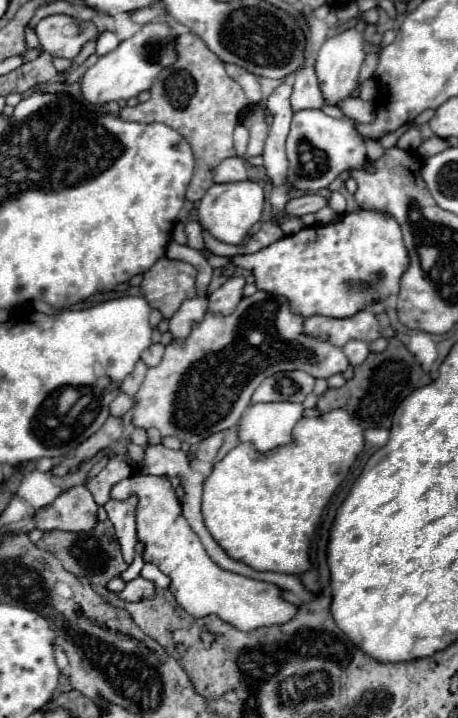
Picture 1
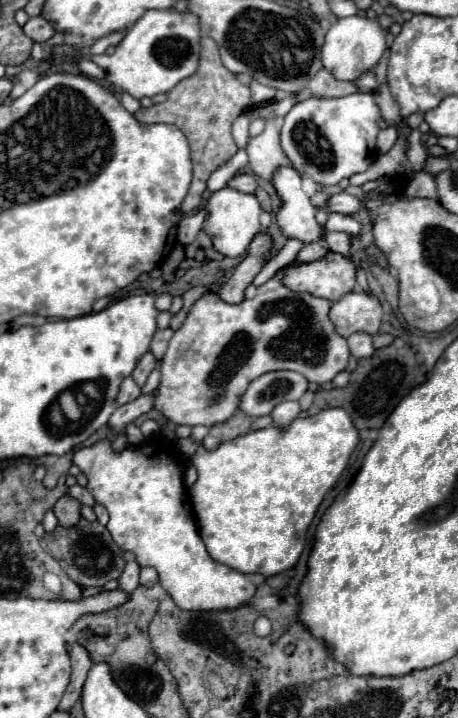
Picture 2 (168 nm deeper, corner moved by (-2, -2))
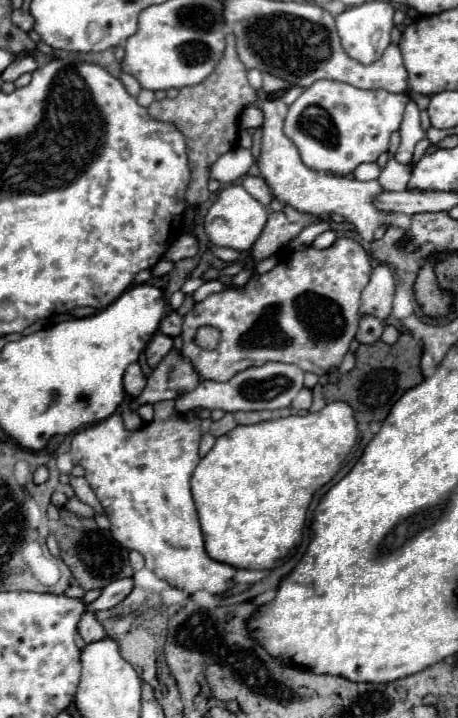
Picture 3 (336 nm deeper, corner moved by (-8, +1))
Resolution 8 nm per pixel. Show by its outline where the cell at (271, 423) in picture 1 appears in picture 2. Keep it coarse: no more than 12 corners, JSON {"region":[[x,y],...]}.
{"region":[[284,401],[272,411],[274,425],[284,429],[298,417],[298,401]]}

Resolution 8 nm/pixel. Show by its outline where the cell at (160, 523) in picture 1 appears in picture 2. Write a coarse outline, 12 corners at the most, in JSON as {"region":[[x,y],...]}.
{"region":[[162,435],[76,449],[106,529],[180,609],[254,583],[198,533],[186,463]]}

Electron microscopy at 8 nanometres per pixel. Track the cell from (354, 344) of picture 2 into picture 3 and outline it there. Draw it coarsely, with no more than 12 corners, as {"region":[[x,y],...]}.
{"region":[[362,316],[356,332],[360,344],[380,340],[384,324]]}

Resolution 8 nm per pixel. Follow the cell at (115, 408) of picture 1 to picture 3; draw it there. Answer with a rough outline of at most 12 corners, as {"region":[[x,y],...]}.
{"region":[[130,364],[124,374],[124,390],[138,396],[146,386],[140,364]]}

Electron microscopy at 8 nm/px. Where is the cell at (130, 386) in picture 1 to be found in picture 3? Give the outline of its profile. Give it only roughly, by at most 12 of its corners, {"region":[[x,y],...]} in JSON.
{"region":[[158,332],[146,348],[154,370],[170,350],[172,338]]}

